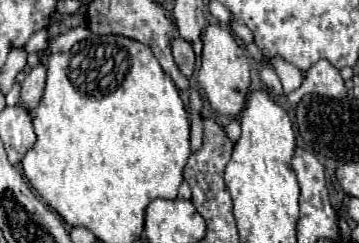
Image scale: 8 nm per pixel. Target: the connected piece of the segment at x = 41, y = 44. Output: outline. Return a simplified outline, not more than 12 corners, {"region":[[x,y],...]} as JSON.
{"region":[[48,28],[34,32],[24,48],[32,54],[48,48]]}

